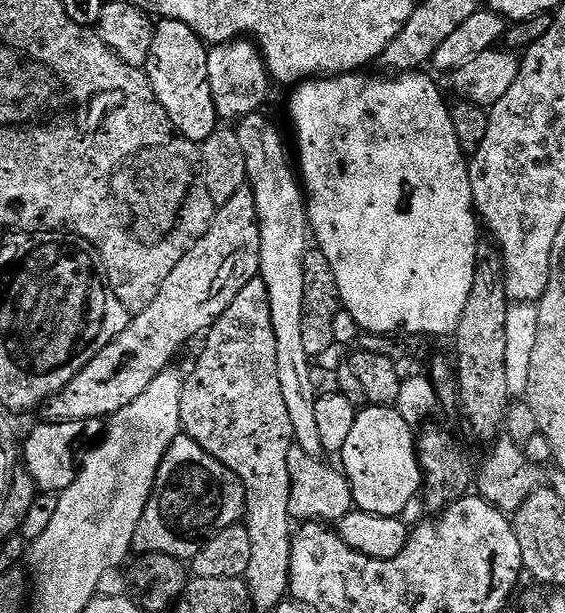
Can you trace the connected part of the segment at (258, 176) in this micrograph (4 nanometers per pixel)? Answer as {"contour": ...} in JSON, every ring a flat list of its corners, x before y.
{"contour":[[256,112,248,115,247,118,238,119,237,125,234,127,237,140,241,140,241,152,245,152,245,168,247,169,247,181,249,189,253,192,255,203,257,204,257,220,259,221,259,231,261,232,261,264,259,265,259,277,262,278,265,288,269,292,269,316,273,316,273,336,277,336,277,380,281,380,281,396,285,396,285,409,289,412,289,420,293,424,293,432,295,433,294,445,300,446,305,452,309,452,309,456,314,458,320,457,324,453,321,444,321,431,317,429,317,408,315,407,315,399,317,392,311,383,311,372,313,369,313,360,305,352,305,343,301,337,301,320,303,319,303,309,305,308,305,256,309,249,309,223,307,220,307,203,305,201,304,191,301,189,300,179,297,177,296,171,287,163,287,154,283,151,283,142,279,139,279,134,275,131,275,126,267,118,262,118,262,113]]}

